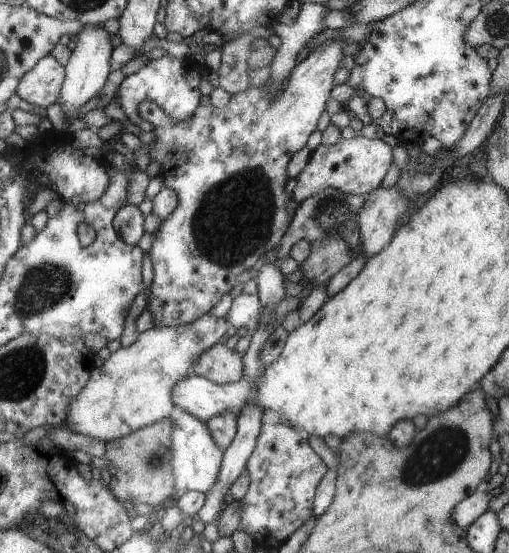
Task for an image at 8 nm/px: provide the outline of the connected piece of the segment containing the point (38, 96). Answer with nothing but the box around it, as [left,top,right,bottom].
[17,55,65,109]

